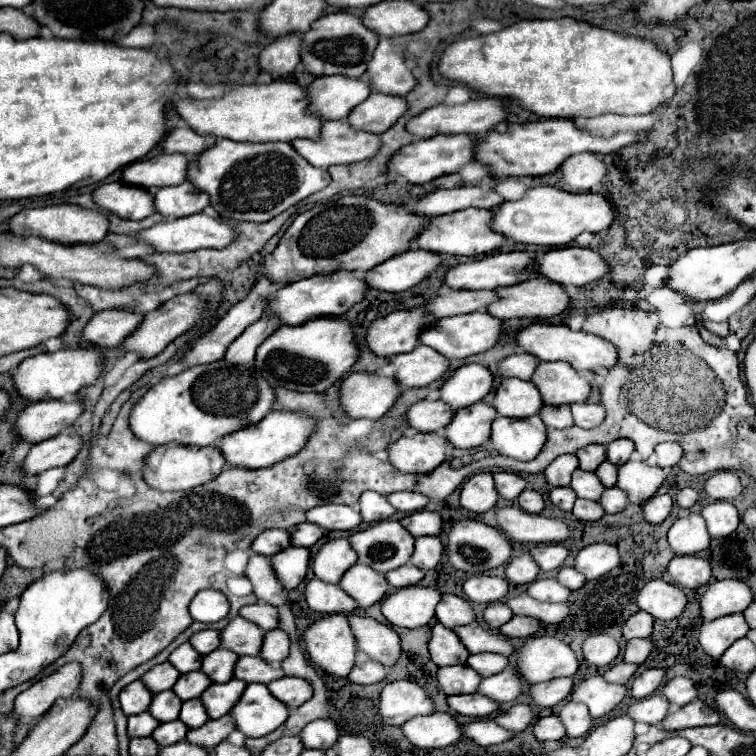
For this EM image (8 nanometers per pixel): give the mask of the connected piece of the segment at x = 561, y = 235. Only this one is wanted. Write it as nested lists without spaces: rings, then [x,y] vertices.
[[[552,186],[530,188],[524,198],[514,202],[504,202],[498,206],[492,228],[506,238],[522,244],[538,244],[538,246],[566,246],[578,234],[590,232],[598,234],[606,230],[614,222],[612,204],[600,194],[572,194]]]

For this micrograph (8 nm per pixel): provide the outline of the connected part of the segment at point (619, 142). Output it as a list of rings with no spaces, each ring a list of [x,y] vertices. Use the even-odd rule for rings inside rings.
[[[549,118],[540,122],[512,124],[508,132],[498,134],[490,132],[476,144],[476,160],[490,166],[496,178],[506,176],[544,176],[560,168],[560,164],[572,154],[580,152],[596,152],[596,154],[616,154],[624,146],[632,146],[636,142],[644,142],[648,130],[618,130],[614,136],[594,136],[584,128],[578,128],[570,119]]]

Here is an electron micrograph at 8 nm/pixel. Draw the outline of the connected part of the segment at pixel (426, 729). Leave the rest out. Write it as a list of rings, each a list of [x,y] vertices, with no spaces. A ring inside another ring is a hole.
[[[448,712],[416,716],[402,726],[406,738],[418,748],[446,748],[462,738],[460,722]]]

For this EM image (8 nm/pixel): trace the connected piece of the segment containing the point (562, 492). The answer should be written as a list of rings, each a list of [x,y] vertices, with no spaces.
[[[552,488],[550,490],[550,500],[554,506],[558,506],[560,510],[572,510],[574,502],[576,502],[576,494],[572,492],[572,488]]]

